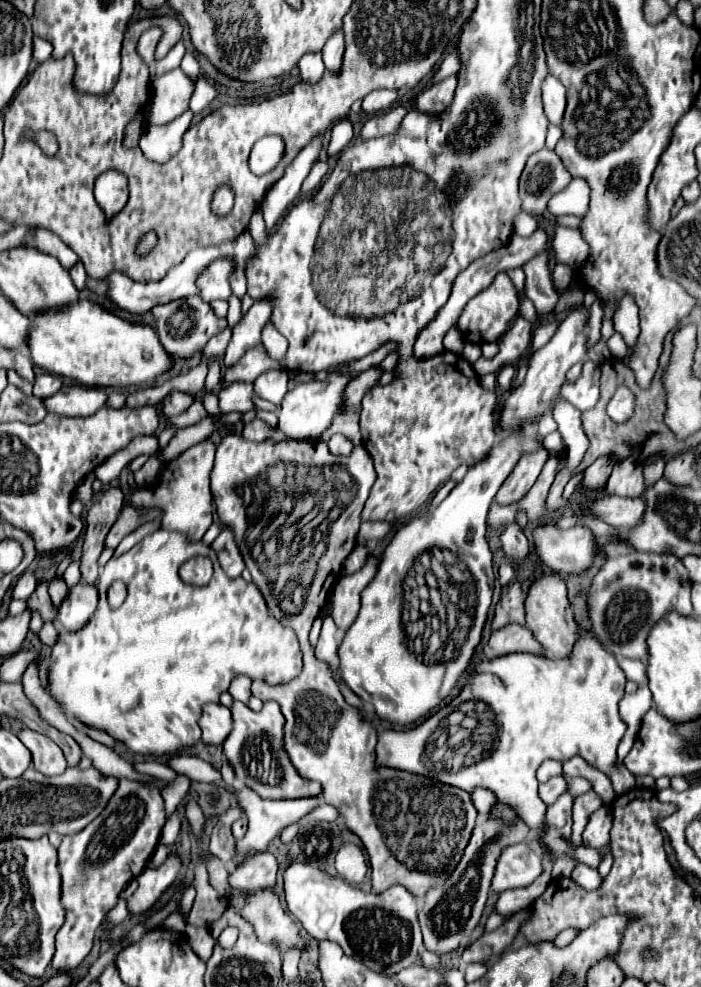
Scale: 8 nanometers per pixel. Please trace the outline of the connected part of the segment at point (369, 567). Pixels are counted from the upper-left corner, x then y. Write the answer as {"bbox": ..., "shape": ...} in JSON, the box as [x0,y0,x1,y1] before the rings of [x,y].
{"bbox":[331,555,377,631],"shape":[[[369,555],[367,563],[357,573],[345,575],[335,583],[331,593],[333,619],[341,631],[347,631],[355,623],[355,617],[359,613],[361,591],[373,581],[375,573],[377,573],[377,559]]]}

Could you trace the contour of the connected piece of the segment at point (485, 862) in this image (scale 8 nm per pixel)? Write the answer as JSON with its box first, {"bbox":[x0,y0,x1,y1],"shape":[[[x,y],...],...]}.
{"bbox":[419,819,529,953],"shape":[[[521,819],[519,825],[515,825],[515,829],[507,829],[507,825],[499,825],[499,821],[481,821],[475,825],[471,841],[465,847],[461,861],[455,865],[455,869],[451,869],[445,883],[435,885],[427,891],[423,899],[423,907],[419,909],[419,923],[421,923],[421,933],[427,951],[449,953],[455,951],[465,939],[471,937],[475,925],[481,919],[501,849],[525,841],[527,837],[529,837],[529,829]]]}

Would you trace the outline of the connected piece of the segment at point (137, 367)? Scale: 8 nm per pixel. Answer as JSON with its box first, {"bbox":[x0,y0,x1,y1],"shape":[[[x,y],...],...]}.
{"bbox":[27,301,171,387],"shape":[[[73,301],[59,309],[35,313],[29,325],[27,347],[37,367],[95,387],[149,385],[171,365],[171,357],[151,327],[131,325],[91,301]]]}

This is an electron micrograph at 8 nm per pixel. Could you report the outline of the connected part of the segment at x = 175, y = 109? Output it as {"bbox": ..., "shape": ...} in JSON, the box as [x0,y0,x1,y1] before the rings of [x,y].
{"bbox":[147,69,195,125],"shape":[[[181,69],[173,71],[175,75],[163,73],[153,81],[155,95],[147,107],[149,125],[165,125],[189,109],[191,95],[195,91],[195,79],[183,75]]]}

